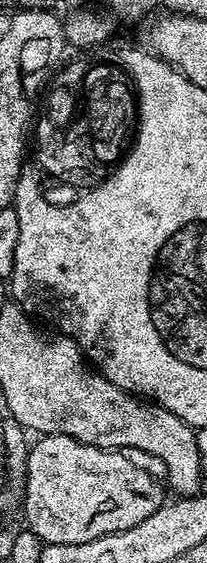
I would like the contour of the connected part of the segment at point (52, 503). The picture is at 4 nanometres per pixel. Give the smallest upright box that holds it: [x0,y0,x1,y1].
[22,433,165,545]

